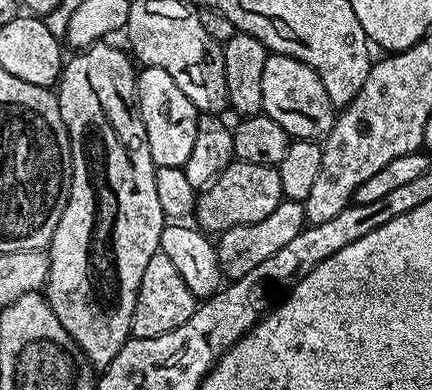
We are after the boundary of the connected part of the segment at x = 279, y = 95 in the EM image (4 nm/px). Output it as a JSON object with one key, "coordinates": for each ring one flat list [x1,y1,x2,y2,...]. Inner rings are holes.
{"coordinates":[[270,53,263,65,261,110,271,117,271,121,279,121,293,139,324,140,331,133,335,118,333,102,331,97,327,97,327,89,319,73,295,57,276,53]]}

